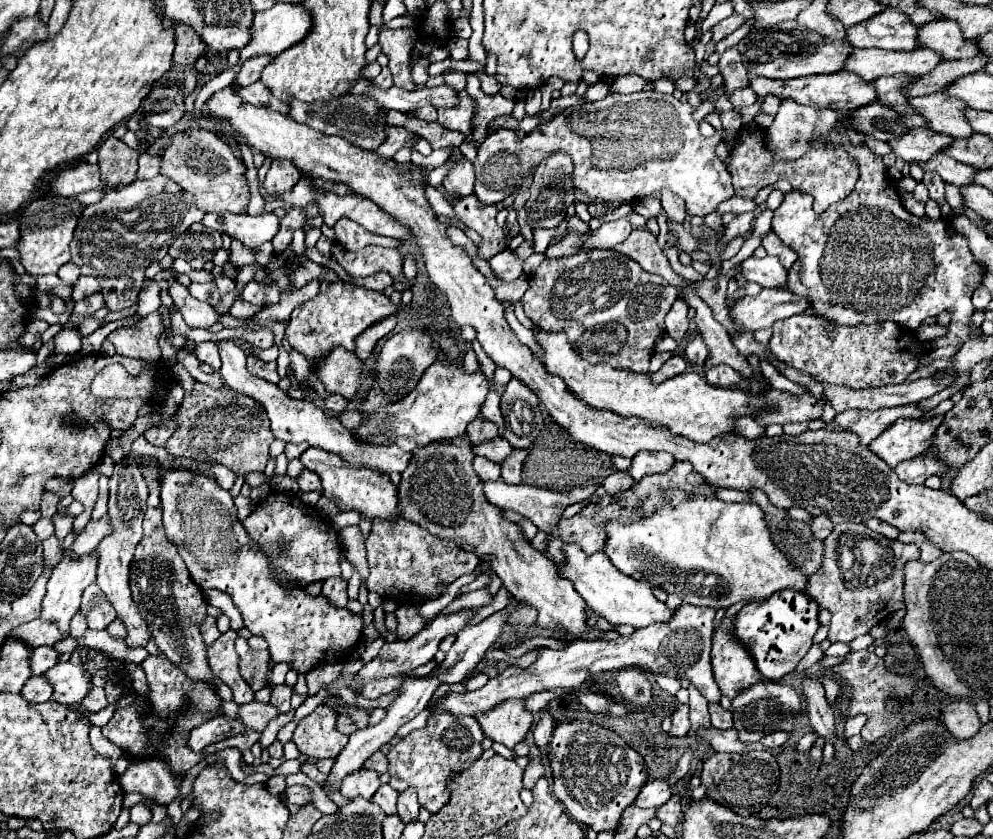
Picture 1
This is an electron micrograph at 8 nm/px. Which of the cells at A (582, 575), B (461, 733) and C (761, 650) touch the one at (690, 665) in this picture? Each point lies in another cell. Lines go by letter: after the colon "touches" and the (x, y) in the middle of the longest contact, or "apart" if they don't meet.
A: touches (659, 622)
B: touches (453, 714)
C: apart

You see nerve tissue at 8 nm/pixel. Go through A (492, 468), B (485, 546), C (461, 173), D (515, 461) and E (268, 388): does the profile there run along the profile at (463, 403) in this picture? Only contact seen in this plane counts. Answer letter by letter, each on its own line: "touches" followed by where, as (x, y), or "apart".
A: apart
B: touches (433, 441)
C: apart
D: apart
E: touches (380, 444)

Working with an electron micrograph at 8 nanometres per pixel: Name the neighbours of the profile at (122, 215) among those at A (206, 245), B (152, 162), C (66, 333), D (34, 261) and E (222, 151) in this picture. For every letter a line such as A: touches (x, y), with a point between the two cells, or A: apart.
A: touches (181, 234)
B: touches (148, 178)
C: apart
D: touches (74, 233)
E: touches (186, 190)

